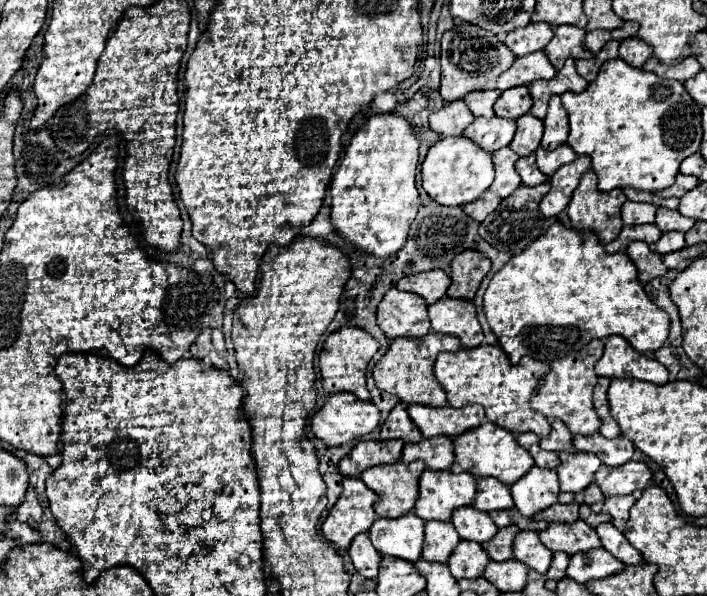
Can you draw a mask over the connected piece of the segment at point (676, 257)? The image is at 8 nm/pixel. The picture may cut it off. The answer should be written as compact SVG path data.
M684 248L684 250L668 252L668 254L662 256L662 260L664 260L664 264L666 264L670 270L674 270L674 268L682 268L682 266L688 262L688 250Z

